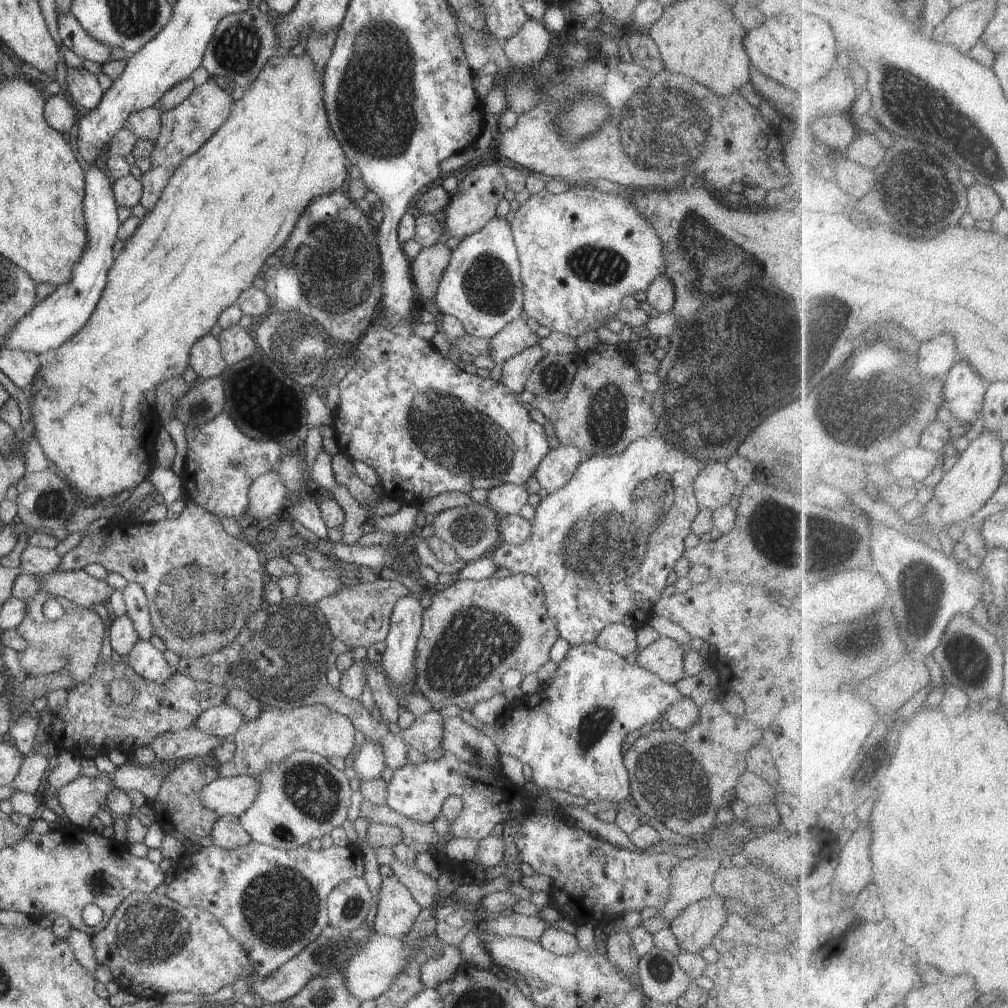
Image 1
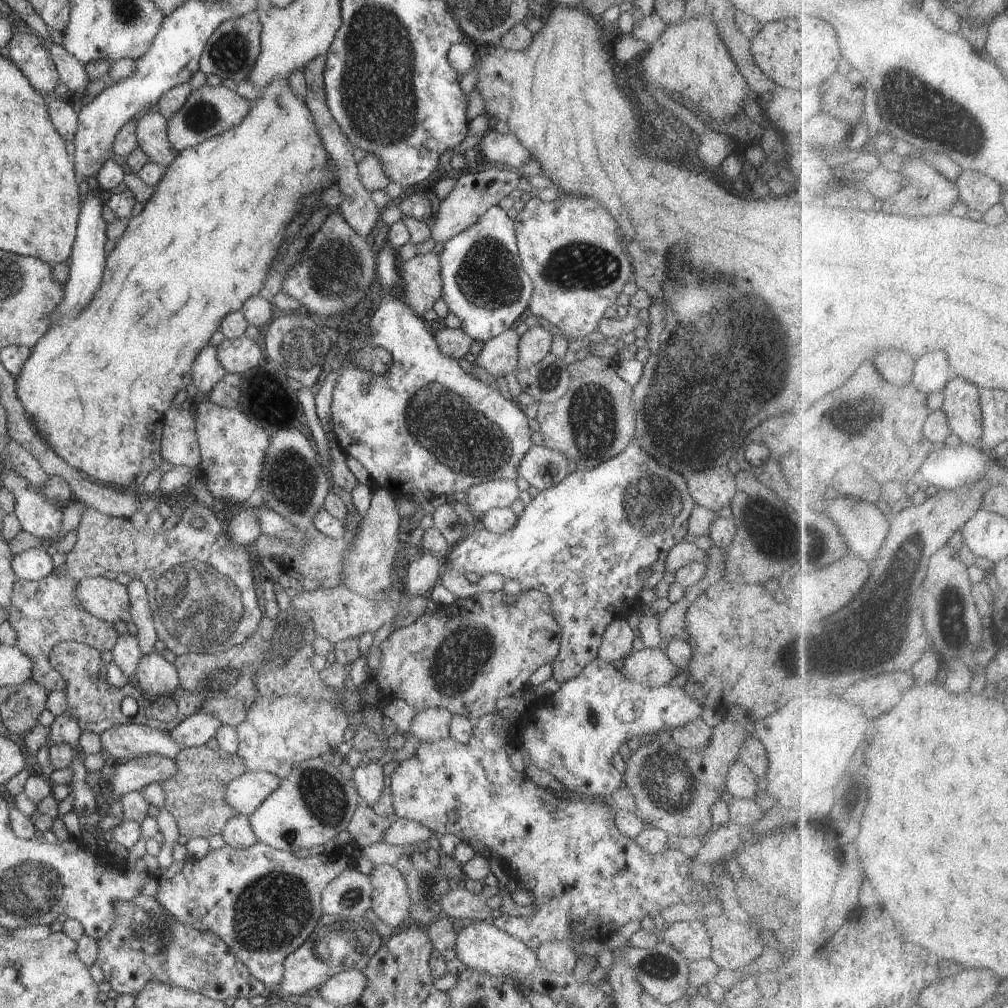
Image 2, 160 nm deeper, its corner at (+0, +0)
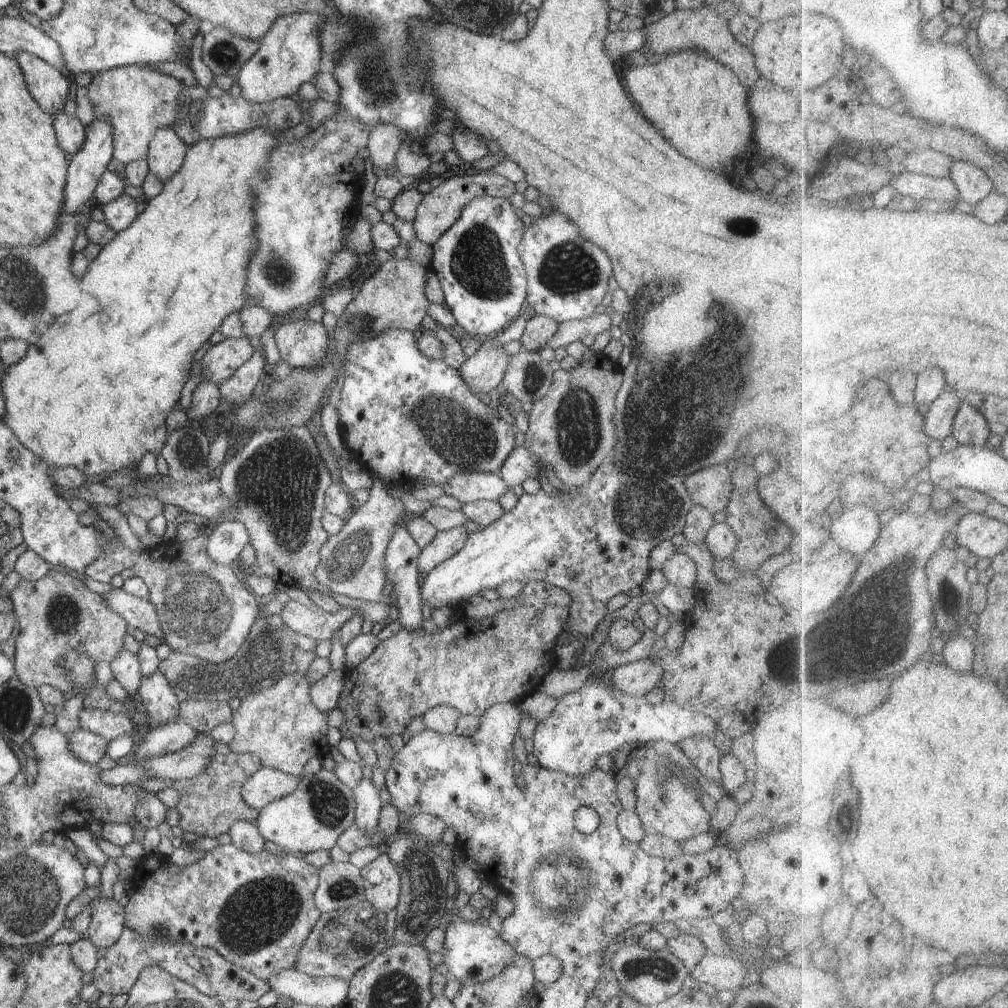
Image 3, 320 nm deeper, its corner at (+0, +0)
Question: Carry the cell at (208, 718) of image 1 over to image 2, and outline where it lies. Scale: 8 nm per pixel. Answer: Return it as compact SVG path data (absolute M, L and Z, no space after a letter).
M196 712L169 729L168 734L182 749L189 749L205 745L210 738L215 737L220 725L221 722L215 716Z

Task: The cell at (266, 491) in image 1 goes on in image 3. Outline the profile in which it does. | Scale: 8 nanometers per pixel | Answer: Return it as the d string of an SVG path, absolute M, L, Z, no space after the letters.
M224 520L209 529L206 554L216 560L218 564L237 564L239 555L250 542L247 526L234 520Z

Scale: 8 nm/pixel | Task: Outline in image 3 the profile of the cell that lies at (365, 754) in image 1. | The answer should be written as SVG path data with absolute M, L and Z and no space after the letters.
M362 778L360 784L353 791L355 799L355 822L358 830L363 834L377 832L380 812L383 808L380 790L376 788L373 780Z

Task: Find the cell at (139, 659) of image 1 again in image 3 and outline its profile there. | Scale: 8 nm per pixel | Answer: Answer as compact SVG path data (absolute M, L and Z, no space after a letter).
M158 668L150 676L142 676L137 695L140 708L148 719L147 726L165 726L179 717L179 704L166 674Z

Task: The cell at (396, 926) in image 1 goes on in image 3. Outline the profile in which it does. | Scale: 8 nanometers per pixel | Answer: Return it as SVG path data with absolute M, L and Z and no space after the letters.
M386 852L362 869L361 874L365 882L365 901L382 914L396 909L400 902L402 880L397 866L390 861Z

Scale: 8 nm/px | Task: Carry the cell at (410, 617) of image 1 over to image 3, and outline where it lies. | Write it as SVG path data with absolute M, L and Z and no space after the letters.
M463 525L453 527L448 531L438 531L436 538L428 546L421 548L417 561L419 576L425 577L436 566L457 554L462 550L467 539L468 530Z

